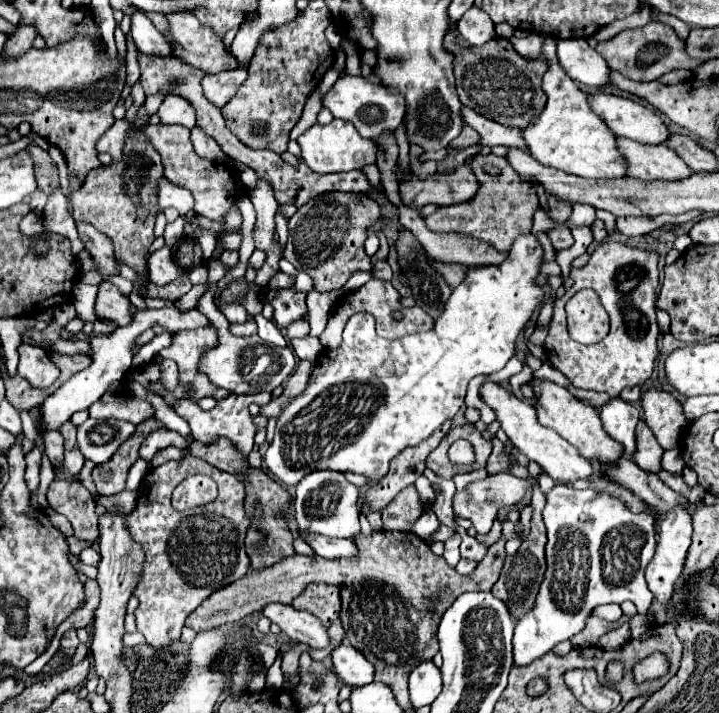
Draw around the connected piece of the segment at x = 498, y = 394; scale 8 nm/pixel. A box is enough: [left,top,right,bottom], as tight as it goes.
[479,382,649,512]

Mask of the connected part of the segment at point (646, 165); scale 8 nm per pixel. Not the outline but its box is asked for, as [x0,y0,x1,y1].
[617,138,691,180]

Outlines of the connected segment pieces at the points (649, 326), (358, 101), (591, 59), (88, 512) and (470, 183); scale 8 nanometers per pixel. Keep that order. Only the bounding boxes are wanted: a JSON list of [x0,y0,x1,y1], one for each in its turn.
[[543,242,659,396],[323,74,405,140],[555,38,609,86],[47,478,99,542],[401,164,479,212]]

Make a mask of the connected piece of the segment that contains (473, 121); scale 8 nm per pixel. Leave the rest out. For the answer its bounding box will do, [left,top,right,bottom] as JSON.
[461,108,525,150]

